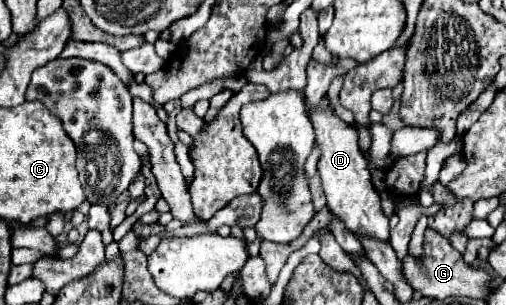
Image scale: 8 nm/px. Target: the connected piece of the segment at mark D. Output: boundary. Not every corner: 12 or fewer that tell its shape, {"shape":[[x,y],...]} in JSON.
{"shape":[[328,95],[306,111],[330,211],[388,241],[358,131]]}

